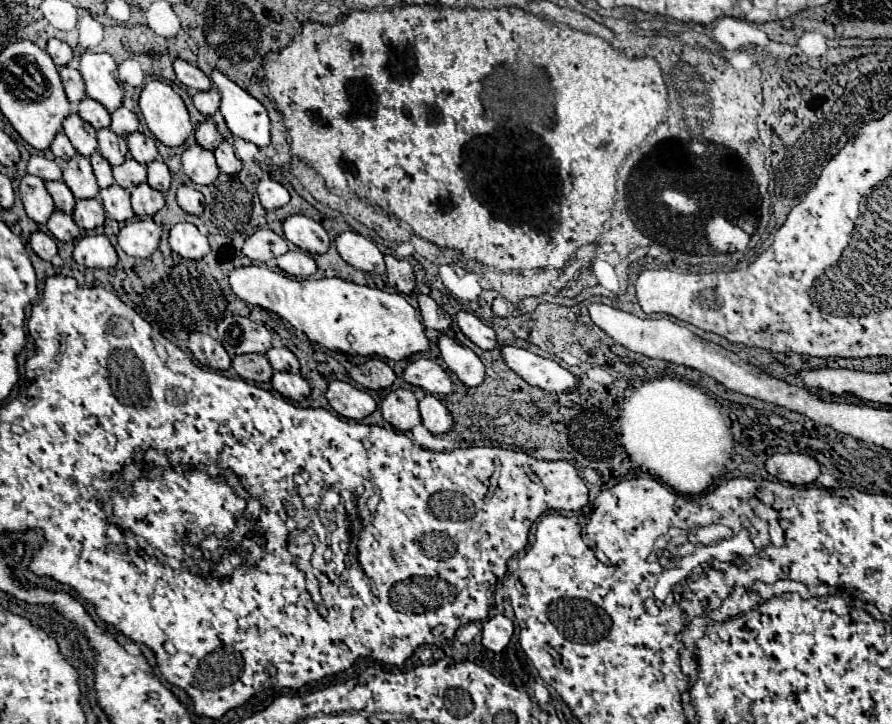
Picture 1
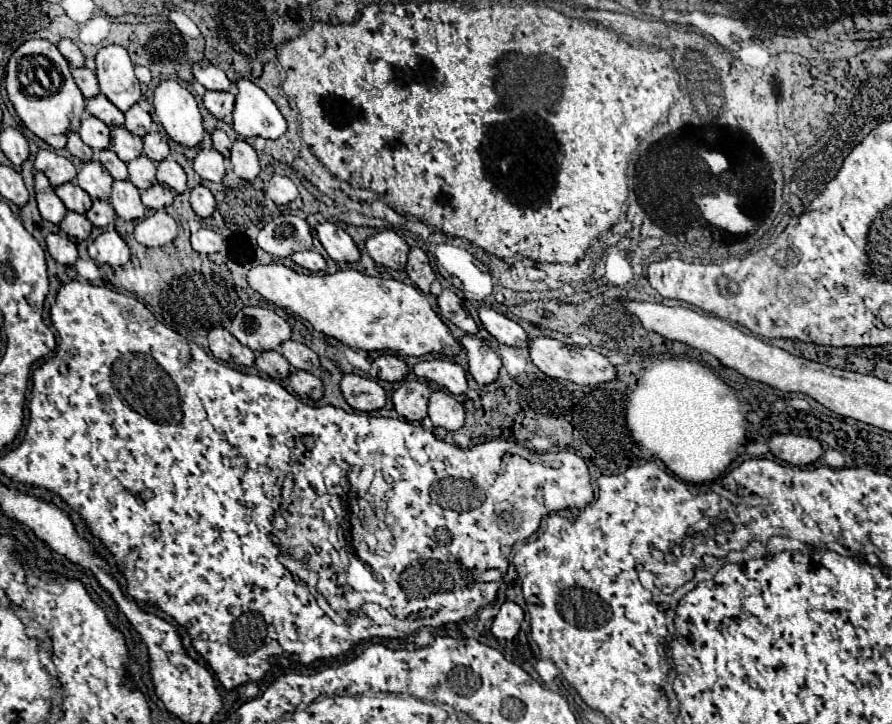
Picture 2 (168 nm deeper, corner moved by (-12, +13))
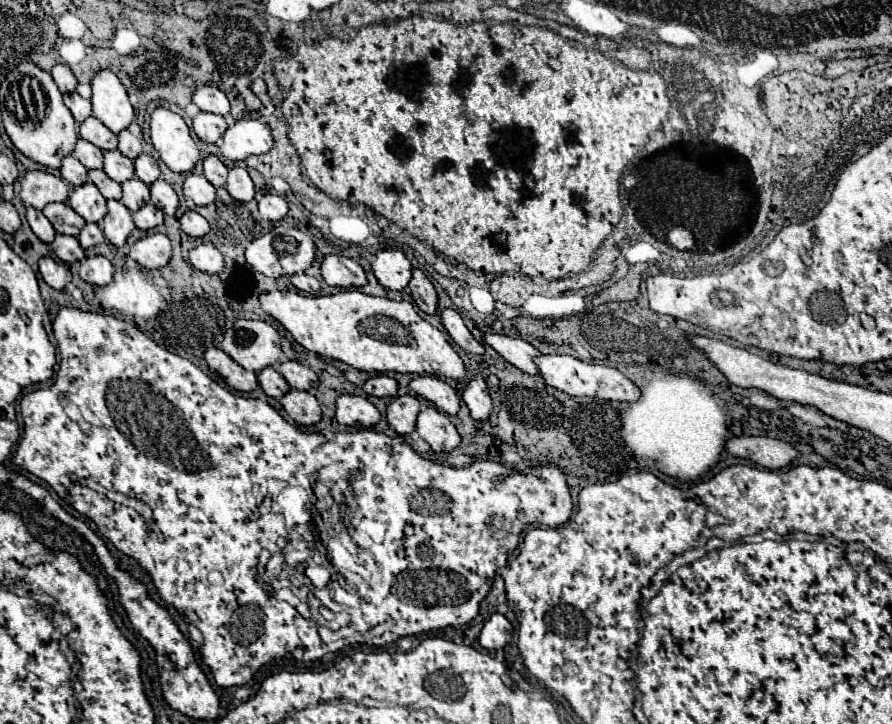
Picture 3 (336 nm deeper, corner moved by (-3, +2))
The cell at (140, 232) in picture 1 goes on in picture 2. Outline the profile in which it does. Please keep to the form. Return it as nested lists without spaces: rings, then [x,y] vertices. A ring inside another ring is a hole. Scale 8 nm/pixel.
[[[158,209],[152,215],[136,221],[134,237],[146,247],[164,247],[176,239],[176,227],[176,221],[164,209]]]

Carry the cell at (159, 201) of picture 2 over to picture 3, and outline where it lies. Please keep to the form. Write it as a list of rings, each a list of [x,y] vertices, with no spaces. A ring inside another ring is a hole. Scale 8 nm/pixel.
[[[149,202],[147,206],[143,206],[137,212],[133,212],[133,222],[135,222],[137,228],[149,230],[149,228],[155,228],[155,226],[163,224],[163,212],[155,204]]]

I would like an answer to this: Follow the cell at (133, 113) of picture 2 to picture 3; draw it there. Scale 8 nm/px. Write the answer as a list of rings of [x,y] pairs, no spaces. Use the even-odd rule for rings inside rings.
[[[121,130],[119,132],[119,152],[135,160],[141,154],[141,138],[131,134],[129,130]]]

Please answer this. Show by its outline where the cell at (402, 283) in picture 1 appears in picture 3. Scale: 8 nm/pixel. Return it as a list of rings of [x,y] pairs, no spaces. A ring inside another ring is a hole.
[[[413,268],[413,276],[411,276],[411,282],[409,282],[409,292],[411,292],[411,298],[415,300],[415,304],[425,314],[433,314],[437,310],[437,292],[435,292],[433,284],[429,282],[429,278],[417,268]]]

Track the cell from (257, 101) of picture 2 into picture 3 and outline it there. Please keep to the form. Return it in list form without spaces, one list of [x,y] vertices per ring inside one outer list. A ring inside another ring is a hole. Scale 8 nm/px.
[[[241,118],[229,126],[221,140],[221,154],[231,162],[241,162],[251,154],[265,154],[273,148],[269,124],[257,118]]]

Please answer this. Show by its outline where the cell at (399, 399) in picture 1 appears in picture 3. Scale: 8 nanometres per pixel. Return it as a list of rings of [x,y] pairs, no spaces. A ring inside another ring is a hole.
[[[409,394],[393,398],[393,402],[387,406],[387,422],[401,436],[407,436],[415,430],[417,414],[419,414],[419,400]]]

